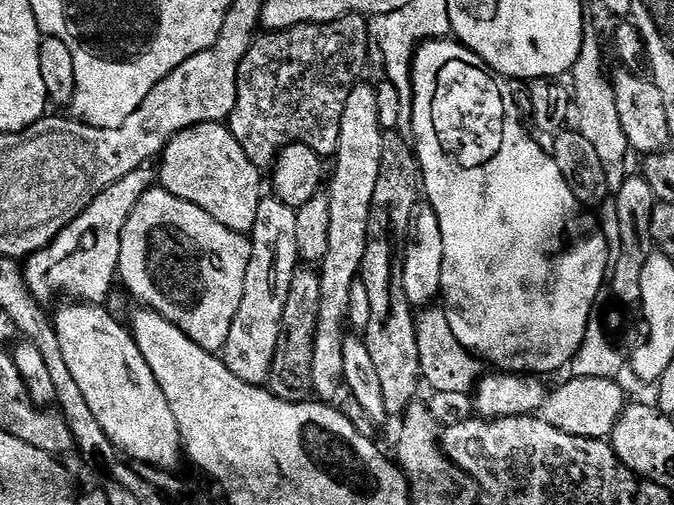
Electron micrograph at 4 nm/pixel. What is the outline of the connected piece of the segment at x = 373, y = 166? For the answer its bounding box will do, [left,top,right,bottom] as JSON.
[311,83,385,402]

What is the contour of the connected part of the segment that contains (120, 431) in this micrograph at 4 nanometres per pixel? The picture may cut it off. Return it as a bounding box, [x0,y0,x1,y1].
[54,302,182,470]

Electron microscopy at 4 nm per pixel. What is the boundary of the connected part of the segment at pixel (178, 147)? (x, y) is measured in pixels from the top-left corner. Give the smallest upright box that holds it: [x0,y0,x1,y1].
[159,123,262,233]

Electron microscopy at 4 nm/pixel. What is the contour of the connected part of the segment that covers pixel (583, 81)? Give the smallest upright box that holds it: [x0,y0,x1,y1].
[570,24,630,191]

